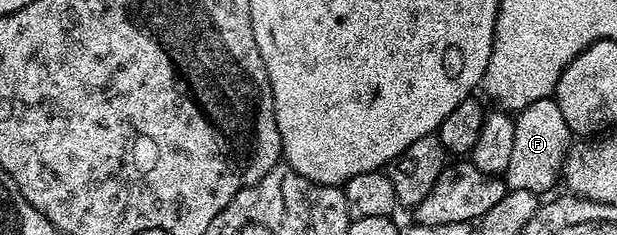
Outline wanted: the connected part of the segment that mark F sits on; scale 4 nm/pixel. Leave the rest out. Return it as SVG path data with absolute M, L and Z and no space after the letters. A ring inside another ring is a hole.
M552 97L534 101L534 105L526 105L526 109L515 116L515 120L514 149L510 153L510 165L506 172L507 190L529 190L536 196L543 196L543 191L548 191L555 183L561 182L564 158L568 156L574 134L567 127L566 120Z

